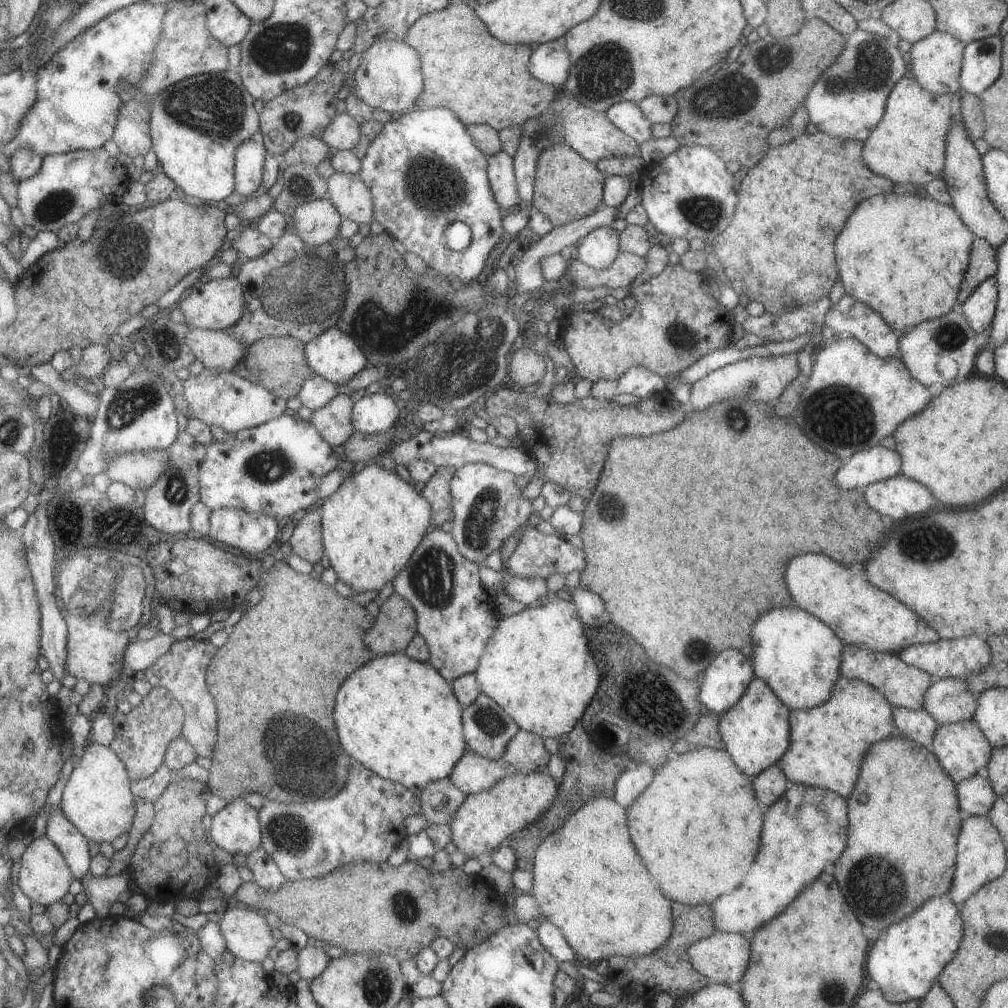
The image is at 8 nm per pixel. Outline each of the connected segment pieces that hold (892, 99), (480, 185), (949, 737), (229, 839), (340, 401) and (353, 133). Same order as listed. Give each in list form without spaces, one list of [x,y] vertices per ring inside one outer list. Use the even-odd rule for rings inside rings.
[[[902,76],[890,90],[881,120],[870,132],[861,149],[861,156],[867,168],[890,180],[893,184],[914,184],[915,187],[925,186],[934,178],[942,178],[944,167],[944,152],[946,134],[952,125],[954,115],[961,120],[961,114],[957,114],[961,106],[961,92],[938,95],[923,90],[919,83],[912,77]]]
[[[431,108],[410,112],[395,122],[385,123],[360,160],[358,177],[371,193],[375,222],[390,234],[394,242],[399,241],[408,252],[417,254],[431,272],[435,270],[439,276],[457,285],[478,276],[489,252],[506,234],[501,227],[499,206],[489,188],[486,158],[456,114],[446,108]],[[455,220],[466,224],[471,231],[470,243],[462,251],[452,251],[445,246],[445,227]]]
[[[971,718],[950,725],[937,725],[930,750],[951,780],[958,783],[970,776],[983,773],[993,748]]]
[[[243,798],[226,803],[226,805],[211,818],[211,826],[207,832],[207,837],[208,840],[215,842],[216,846],[230,852],[232,855],[237,854],[237,852],[248,855],[260,847],[258,810],[243,801]]]
[[[338,392],[324,407],[311,412],[309,422],[332,447],[343,445],[355,431],[350,393]]]
[[[340,113],[324,128],[320,139],[334,150],[351,149],[360,139],[359,125],[349,116],[349,113]]]

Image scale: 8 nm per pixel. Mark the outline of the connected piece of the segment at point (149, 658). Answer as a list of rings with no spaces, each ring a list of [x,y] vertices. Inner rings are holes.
[[[160,632],[152,638],[129,643],[124,650],[124,670],[130,677],[139,676],[157,657],[163,656],[175,640],[172,635]]]

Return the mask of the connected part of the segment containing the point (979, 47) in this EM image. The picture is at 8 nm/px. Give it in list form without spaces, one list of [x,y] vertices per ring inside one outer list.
[[[993,35],[964,45],[959,77],[961,91],[978,95],[1000,75],[1000,37]]]

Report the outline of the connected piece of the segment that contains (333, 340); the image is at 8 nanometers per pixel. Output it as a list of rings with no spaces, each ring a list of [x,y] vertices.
[[[329,328],[304,343],[304,355],[315,375],[338,386],[367,367],[361,349],[339,328]]]

